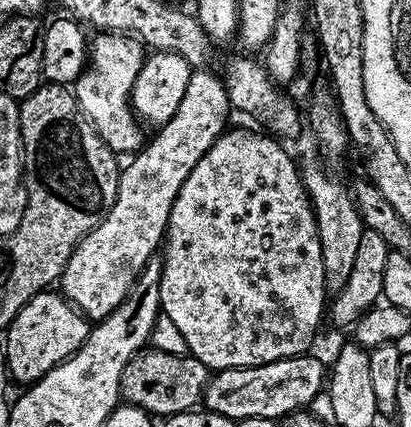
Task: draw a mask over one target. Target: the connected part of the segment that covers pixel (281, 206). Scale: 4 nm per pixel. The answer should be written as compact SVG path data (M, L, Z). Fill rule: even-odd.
M228 128L205 151L203 158L189 171L189 179L181 183L177 199L173 199L173 207L169 211L165 244L161 249L163 270L159 284L159 308L162 316L173 319L173 324L187 344L187 353L205 363L208 370L236 369L237 367L253 367L273 363L277 359L297 357L308 352L311 340L319 329L319 320L325 317L325 301L328 296L325 283L325 271L321 263L321 239L317 235L315 213L311 209L311 199L303 185L300 166L286 153L284 146L274 136L266 132L254 133L251 129Z

